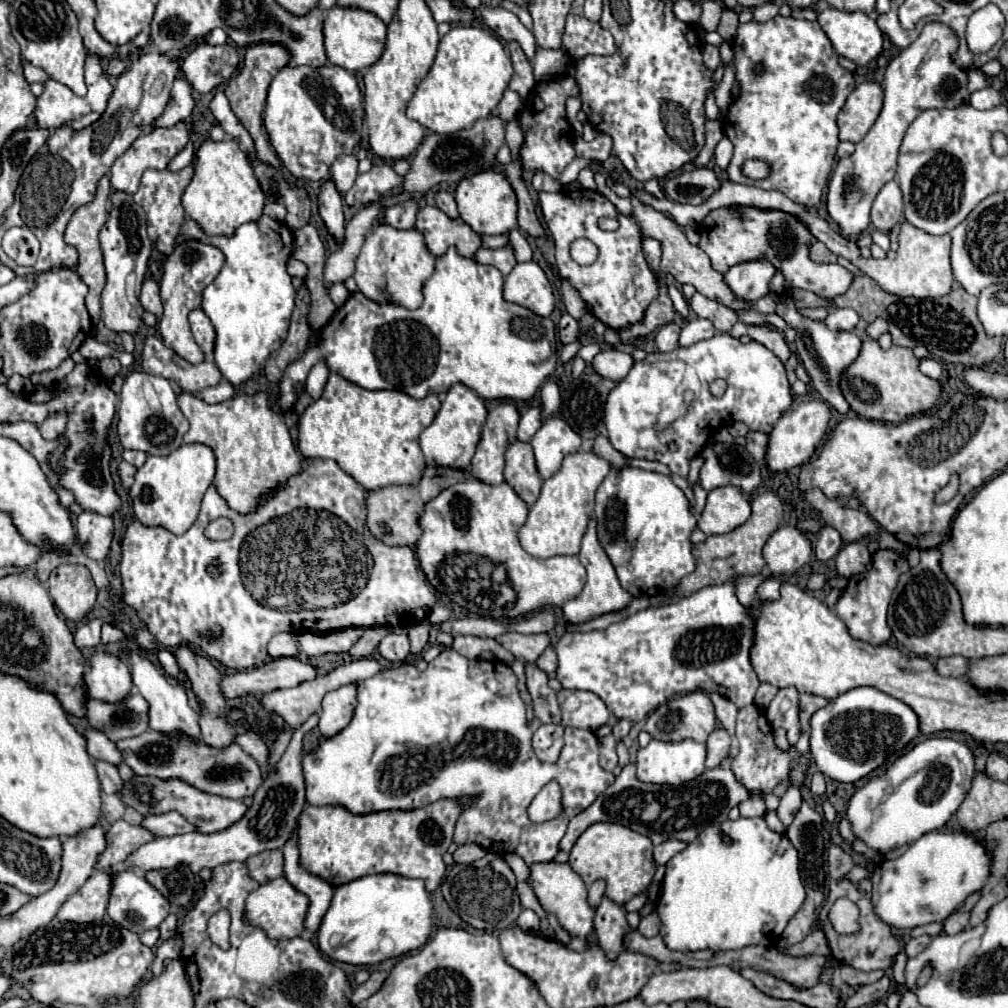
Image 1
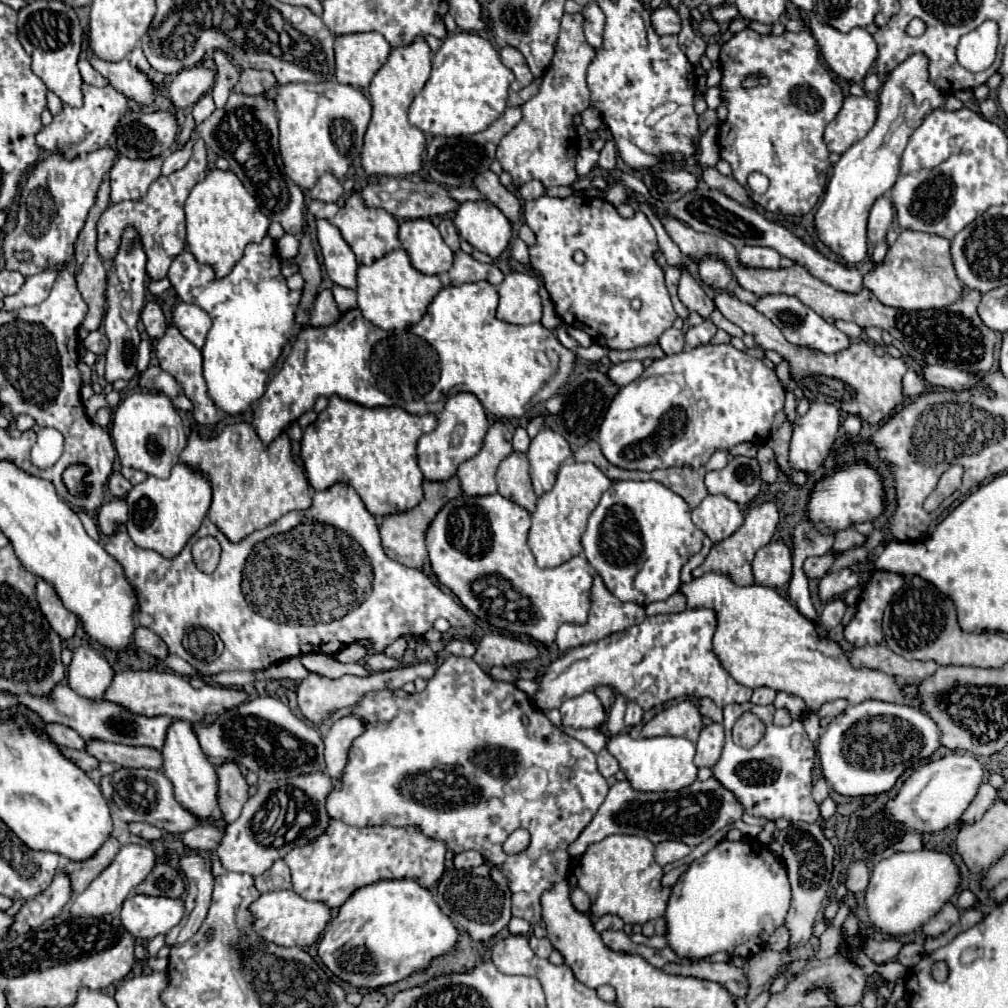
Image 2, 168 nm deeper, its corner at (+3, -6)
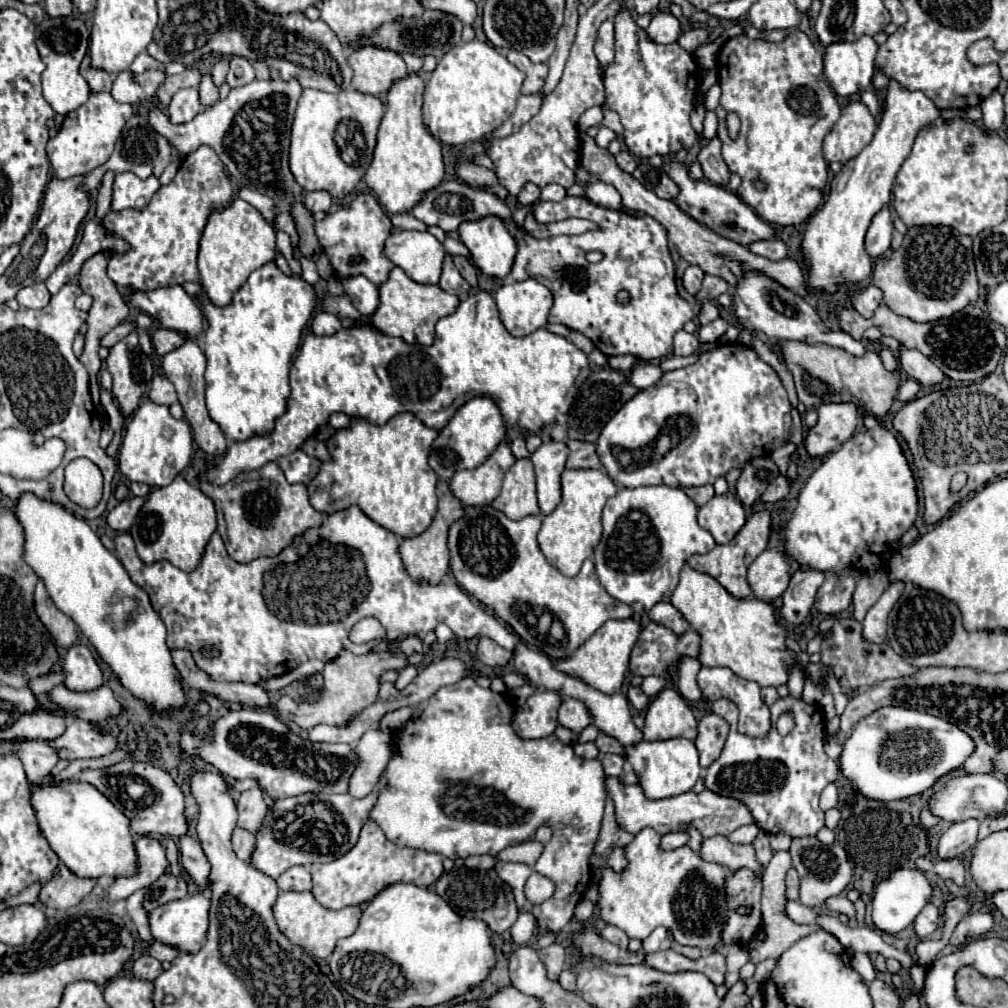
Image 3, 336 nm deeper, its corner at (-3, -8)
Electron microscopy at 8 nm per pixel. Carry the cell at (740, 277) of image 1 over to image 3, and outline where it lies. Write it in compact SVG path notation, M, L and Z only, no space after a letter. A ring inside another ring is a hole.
M770 239L770 241L756 241L750 245L750 251L756 255L764 255L766 259L772 261L782 261L786 257L786 245L780 239Z

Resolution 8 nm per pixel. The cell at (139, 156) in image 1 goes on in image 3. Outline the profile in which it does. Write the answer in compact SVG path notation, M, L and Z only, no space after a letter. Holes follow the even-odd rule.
M132 171L118 173L114 181L112 211L122 211L128 207L144 207L158 189L160 181L154 175L148 179L138 179Z

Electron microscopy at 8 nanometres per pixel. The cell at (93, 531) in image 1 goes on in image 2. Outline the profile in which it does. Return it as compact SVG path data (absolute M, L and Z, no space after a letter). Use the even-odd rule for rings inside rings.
M124 499L110 501L98 511L98 529L102 535L112 535L128 519L128 505Z

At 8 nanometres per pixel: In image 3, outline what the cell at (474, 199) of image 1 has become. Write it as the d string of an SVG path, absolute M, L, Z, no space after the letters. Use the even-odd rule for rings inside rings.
M490 215L490 217L482 217L478 221L464 221L458 227L458 235L460 235L460 241L470 249L472 263L484 275L506 277L510 273L510 267L512 267L512 261L514 261L514 255L516 255L516 241L514 241L506 223L500 217Z

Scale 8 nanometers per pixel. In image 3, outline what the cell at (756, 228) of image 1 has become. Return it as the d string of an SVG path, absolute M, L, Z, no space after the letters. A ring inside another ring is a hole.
M706 275L704 283L702 283L702 291L699 291L695 298L698 301L716 299L718 295L722 295L726 291L728 291L728 283L724 279L714 277L714 275Z

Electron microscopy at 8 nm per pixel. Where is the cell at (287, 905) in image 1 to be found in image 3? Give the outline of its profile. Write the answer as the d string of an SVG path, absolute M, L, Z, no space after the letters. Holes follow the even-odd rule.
M296 891L280 893L272 911L274 911L274 917L276 917L280 931L294 945L304 947L312 957L320 957L320 959L326 959L332 955L338 939L348 937L348 935L352 935L352 931L356 931L356 923L362 913L360 907L344 907L340 911L324 909L324 907L320 907L320 903L316 903L316 899L312 897L310 891L306 891L306 893L296 893Z

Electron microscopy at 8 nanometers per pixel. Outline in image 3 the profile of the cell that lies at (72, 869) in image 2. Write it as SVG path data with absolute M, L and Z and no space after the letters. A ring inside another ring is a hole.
M60 863L56 867L56 875L42 887L40 903L54 909L74 907L94 889L94 885L96 879L82 879Z

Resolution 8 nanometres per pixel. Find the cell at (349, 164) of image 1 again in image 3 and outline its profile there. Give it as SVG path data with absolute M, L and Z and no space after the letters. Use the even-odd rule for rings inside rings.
M310 191L310 193L306 193L306 197L304 197L304 205L306 205L312 213L328 211L330 205L332 205L332 195L330 195L328 191Z

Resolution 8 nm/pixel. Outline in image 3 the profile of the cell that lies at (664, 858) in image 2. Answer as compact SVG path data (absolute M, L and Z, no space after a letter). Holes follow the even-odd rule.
M668 833L662 837L662 849L664 851L674 851L684 845L688 845L688 833Z

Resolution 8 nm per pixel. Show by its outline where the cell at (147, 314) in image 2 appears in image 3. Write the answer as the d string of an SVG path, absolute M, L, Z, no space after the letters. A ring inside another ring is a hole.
M164 327L156 329L152 335L152 345L158 355L166 355L168 351L180 347L180 343L184 343L184 341L186 341L184 335L180 335L178 331L172 331L172 329L164 329Z

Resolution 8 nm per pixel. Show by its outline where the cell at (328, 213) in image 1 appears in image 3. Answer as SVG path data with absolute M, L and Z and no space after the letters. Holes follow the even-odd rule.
M364 275L338 277L338 281L342 283L346 297L352 301L352 305L354 305L362 315L372 315L372 311L376 311L376 303L378 303L376 285L370 283Z

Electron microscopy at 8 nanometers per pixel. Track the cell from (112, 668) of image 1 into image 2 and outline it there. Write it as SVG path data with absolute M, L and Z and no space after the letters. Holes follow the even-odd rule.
M92 647L72 649L72 663L68 667L68 685L78 695L94 699L102 697L114 677L114 669Z

